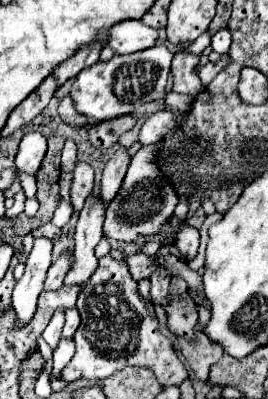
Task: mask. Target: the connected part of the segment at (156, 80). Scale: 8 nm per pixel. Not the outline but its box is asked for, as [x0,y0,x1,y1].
[71,46,173,120]

